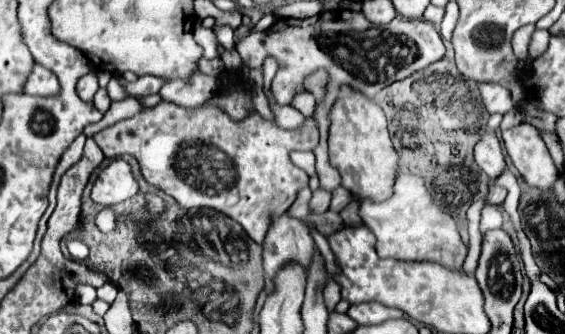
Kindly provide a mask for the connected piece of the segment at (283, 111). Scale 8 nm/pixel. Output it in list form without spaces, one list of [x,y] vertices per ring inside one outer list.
[[[270,104],[270,108],[272,108],[274,116],[276,116],[276,124],[282,126],[282,128],[284,126],[296,126],[296,128],[300,128],[306,122],[306,118],[296,108],[292,108],[292,106],[272,106]]]

